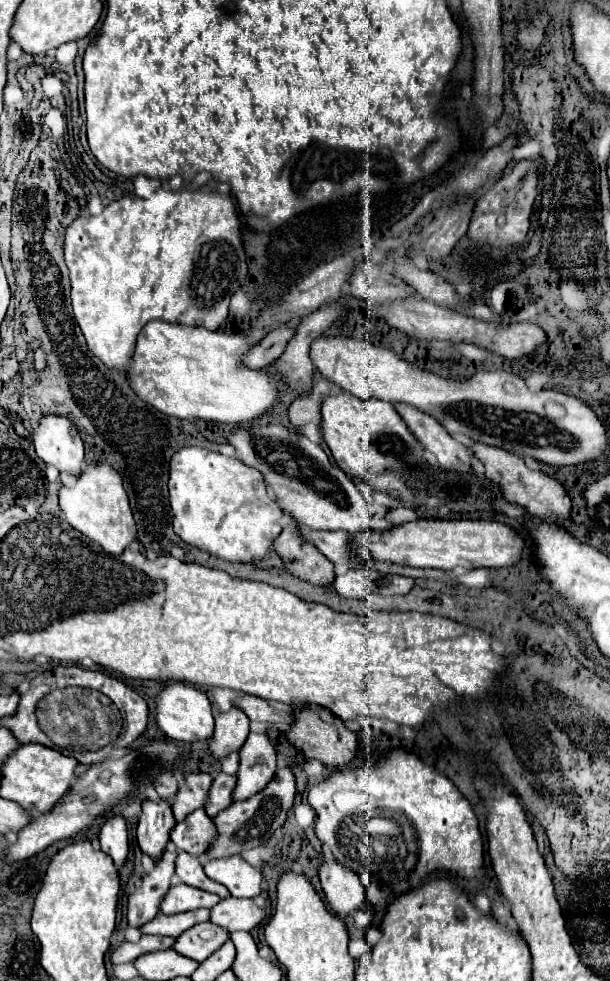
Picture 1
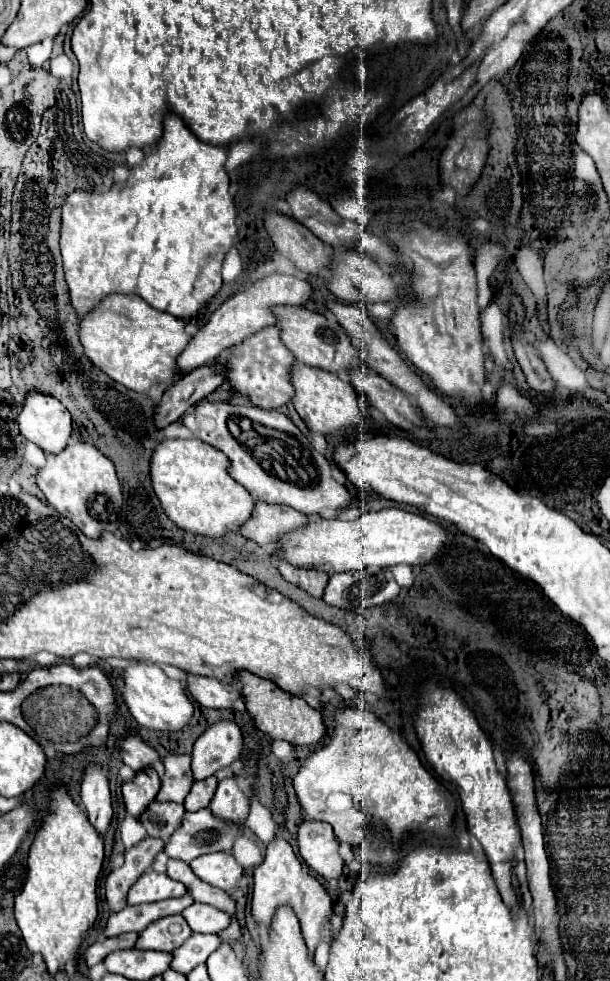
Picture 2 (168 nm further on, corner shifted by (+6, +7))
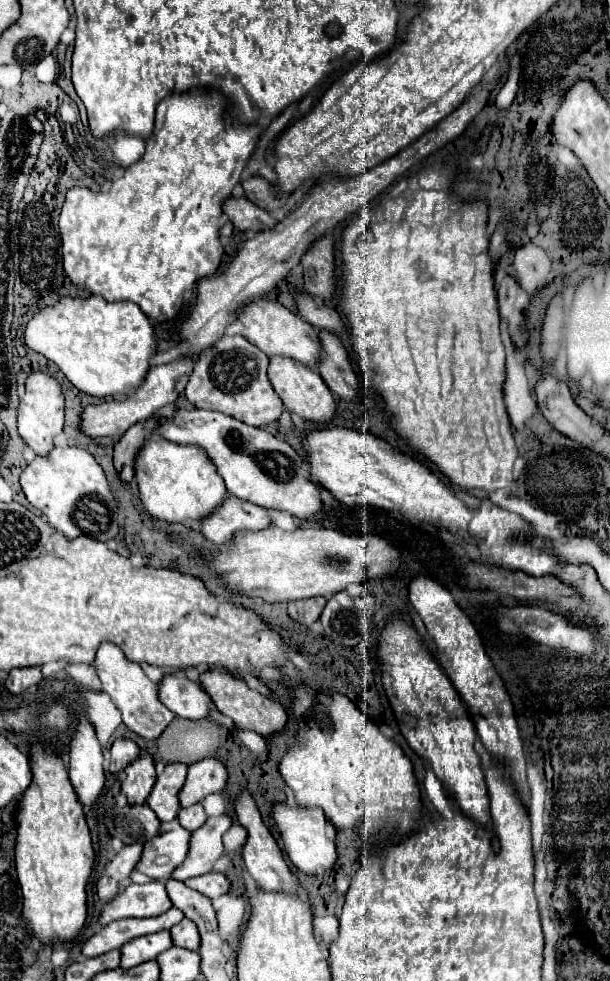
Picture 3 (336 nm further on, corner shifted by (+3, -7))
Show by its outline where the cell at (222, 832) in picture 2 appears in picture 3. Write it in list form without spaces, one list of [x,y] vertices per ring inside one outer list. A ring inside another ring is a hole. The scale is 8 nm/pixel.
[[[177,820],[161,824],[159,834],[153,840],[145,842],[137,870],[153,880],[169,880],[173,870],[185,862],[191,836],[193,832],[187,832]]]

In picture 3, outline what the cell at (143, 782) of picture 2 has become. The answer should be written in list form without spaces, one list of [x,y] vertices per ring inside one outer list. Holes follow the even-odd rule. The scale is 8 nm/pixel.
[[[149,754],[141,756],[141,760],[135,760],[127,768],[127,778],[123,782],[123,794],[127,796],[129,804],[131,806],[145,804],[155,786],[155,780],[157,780],[157,774],[155,774],[155,766]]]

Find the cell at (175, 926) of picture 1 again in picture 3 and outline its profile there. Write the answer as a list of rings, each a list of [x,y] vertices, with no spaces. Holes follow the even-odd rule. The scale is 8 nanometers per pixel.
[[[171,908],[165,914],[153,916],[153,918],[125,918],[125,920],[111,922],[109,926],[103,928],[103,932],[93,934],[83,944],[83,954],[89,958],[101,956],[109,950],[121,948],[123,944],[127,944],[129,940],[135,940],[139,936],[147,936],[147,934],[153,934],[159,930],[171,930],[183,918],[185,916],[179,908]]]

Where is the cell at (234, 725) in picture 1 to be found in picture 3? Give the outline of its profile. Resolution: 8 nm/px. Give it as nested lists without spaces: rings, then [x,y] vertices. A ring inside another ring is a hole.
[[[205,758],[193,766],[189,766],[187,782],[181,790],[181,808],[201,802],[211,792],[225,790],[229,780],[229,772],[225,762],[217,758]]]

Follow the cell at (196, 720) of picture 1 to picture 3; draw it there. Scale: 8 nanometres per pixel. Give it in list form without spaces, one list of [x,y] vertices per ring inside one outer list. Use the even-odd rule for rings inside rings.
[[[111,642],[99,646],[95,658],[95,670],[101,680],[101,690],[111,696],[113,704],[123,716],[125,726],[147,740],[157,740],[163,734],[163,730],[169,726],[169,722],[175,718],[175,714],[169,708],[165,708],[165,704],[159,700],[157,684],[145,676],[139,664],[127,660],[125,654]]]

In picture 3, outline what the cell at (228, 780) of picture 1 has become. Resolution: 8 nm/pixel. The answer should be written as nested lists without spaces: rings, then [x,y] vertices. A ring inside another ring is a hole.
[[[197,802],[197,804],[193,804],[193,806],[181,808],[181,812],[179,812],[177,818],[179,818],[179,822],[181,822],[183,828],[187,828],[187,830],[197,830],[197,828],[201,828],[201,826],[205,824],[207,814],[205,814],[203,804]]]

